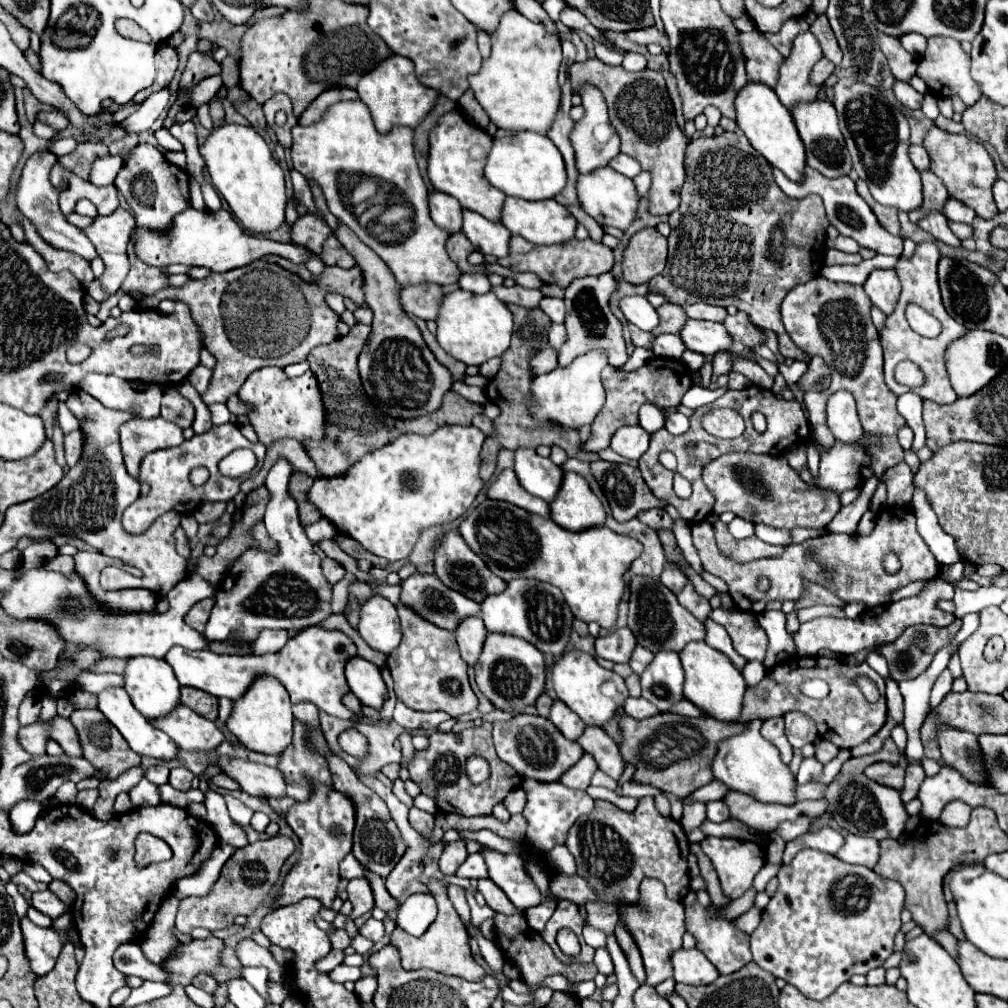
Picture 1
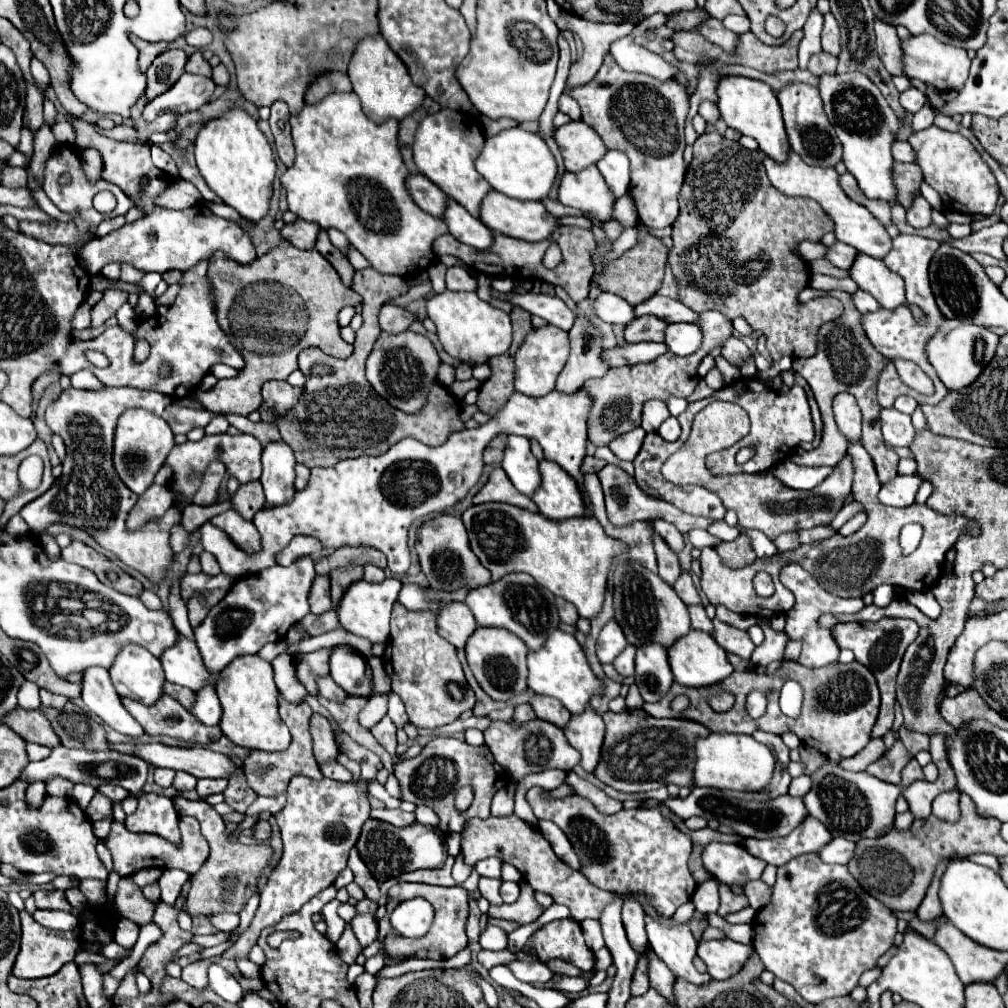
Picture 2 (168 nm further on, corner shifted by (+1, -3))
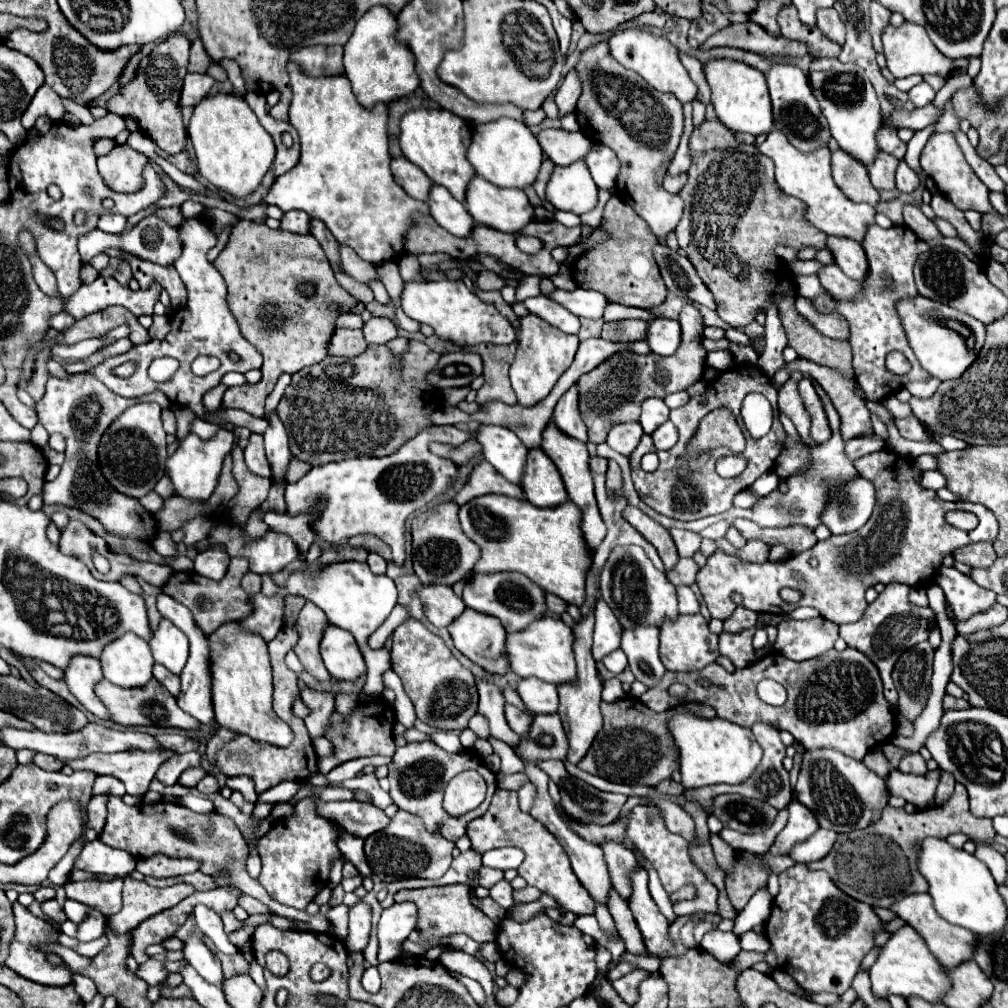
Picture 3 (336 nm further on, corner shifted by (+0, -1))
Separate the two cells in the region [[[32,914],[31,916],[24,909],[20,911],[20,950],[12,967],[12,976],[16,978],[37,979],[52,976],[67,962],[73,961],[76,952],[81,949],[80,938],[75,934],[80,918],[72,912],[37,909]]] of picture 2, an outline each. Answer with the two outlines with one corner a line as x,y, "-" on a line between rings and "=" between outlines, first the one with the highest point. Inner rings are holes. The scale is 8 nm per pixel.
24,909
20,911
20,926
20,950
12,967
12,976
16,978
37,979
52,976
67,962
73,961
76,952
81,949
80,938
75,934
75,930
54,931
44,928
=
37,909
32,914
35,922
54,931
76,930
80,924
80,918
77,918
72,912

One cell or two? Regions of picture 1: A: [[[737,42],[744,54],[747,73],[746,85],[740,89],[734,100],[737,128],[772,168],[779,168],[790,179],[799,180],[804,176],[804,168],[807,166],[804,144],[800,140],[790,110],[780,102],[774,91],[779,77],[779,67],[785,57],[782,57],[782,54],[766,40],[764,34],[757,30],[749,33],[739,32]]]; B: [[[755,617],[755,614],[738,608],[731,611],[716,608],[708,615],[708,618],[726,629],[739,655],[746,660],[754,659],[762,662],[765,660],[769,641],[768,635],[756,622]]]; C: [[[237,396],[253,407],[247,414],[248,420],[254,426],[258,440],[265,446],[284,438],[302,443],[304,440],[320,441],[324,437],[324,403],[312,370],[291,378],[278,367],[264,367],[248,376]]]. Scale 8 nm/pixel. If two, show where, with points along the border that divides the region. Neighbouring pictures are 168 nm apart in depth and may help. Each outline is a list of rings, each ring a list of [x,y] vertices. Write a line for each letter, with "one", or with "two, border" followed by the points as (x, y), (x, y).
A: two, border (747, 81), (763, 82), (773, 88)
B: one
C: one

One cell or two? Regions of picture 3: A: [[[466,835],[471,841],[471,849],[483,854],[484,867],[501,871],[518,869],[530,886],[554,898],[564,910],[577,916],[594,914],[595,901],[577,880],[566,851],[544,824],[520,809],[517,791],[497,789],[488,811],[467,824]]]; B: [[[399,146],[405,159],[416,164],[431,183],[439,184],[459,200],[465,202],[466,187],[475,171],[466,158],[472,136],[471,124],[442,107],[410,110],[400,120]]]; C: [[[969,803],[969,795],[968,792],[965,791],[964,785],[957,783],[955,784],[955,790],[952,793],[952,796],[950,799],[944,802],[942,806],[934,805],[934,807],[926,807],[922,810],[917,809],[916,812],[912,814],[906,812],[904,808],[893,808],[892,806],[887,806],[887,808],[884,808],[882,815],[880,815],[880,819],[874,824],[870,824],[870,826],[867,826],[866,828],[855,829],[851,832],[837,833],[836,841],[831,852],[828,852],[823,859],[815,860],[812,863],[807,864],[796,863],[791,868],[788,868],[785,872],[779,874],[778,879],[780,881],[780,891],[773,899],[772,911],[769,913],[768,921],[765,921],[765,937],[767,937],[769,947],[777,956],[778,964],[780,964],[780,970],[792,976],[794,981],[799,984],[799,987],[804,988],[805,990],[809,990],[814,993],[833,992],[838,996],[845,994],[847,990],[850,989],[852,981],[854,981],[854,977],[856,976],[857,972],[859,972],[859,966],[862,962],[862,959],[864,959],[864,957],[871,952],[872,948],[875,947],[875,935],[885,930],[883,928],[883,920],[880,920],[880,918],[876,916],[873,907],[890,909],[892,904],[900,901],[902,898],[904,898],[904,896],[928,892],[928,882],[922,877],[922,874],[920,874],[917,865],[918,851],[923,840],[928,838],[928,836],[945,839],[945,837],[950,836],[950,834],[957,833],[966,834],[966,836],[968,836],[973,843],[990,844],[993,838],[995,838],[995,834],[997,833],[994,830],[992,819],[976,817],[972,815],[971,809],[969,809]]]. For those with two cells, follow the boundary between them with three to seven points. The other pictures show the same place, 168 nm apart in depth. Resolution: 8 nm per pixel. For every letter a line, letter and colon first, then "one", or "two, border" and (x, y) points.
A: two, border (483, 854), (488, 849), (516, 845), (524, 855), (519, 867), (520, 869)
B: one
C: two, border (806, 866), (812, 870), (822, 869), (841, 891), (854, 899), (864, 901), (873, 906)

